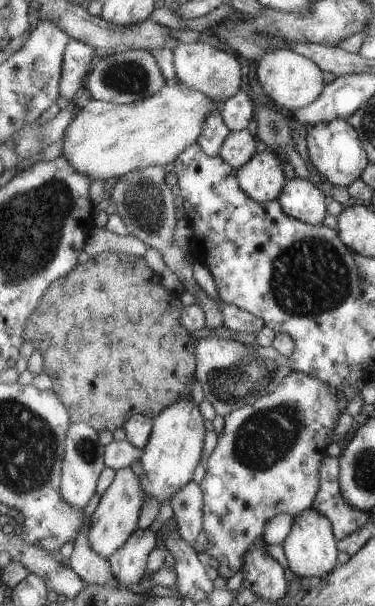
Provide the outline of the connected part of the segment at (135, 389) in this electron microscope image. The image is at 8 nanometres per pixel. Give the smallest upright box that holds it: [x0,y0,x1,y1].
[24,251,198,432]

